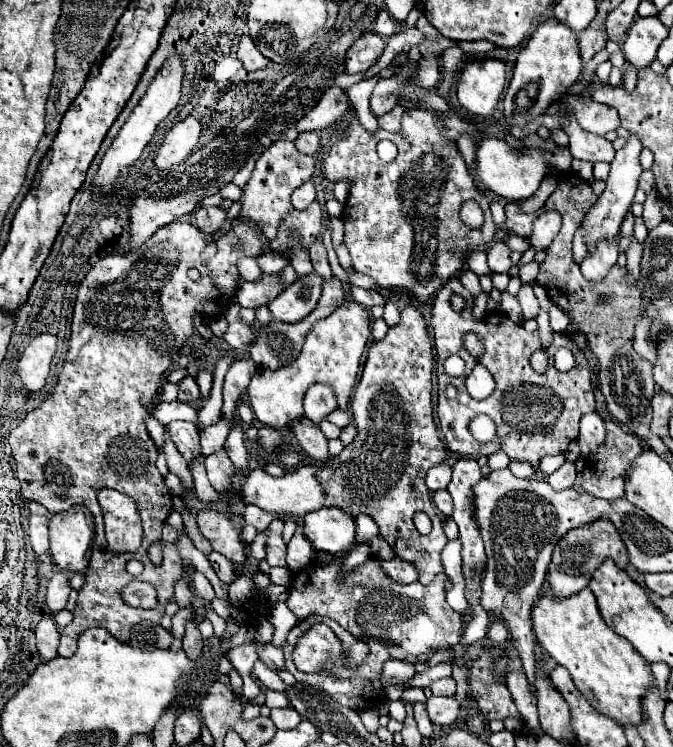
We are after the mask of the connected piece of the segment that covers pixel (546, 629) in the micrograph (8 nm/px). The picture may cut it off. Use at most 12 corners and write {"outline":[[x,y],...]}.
{"outline":[[589,587],[541,595],[543,651],[621,725],[641,723],[647,661],[603,623]]}

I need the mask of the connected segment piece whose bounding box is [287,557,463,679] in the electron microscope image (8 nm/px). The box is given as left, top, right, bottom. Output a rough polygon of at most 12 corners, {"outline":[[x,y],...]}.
{"outline":[[371,557],[291,573],[287,607],[325,615],[383,663],[427,663],[459,643],[463,617],[437,575],[401,585]]}

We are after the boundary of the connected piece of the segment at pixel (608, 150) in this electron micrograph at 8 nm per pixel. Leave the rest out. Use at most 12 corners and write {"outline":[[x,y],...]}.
{"outline":[[575,123],[569,135],[573,159],[611,163],[615,149],[605,137],[587,133]]}

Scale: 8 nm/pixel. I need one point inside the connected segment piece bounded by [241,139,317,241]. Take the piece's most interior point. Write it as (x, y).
(280, 170)

